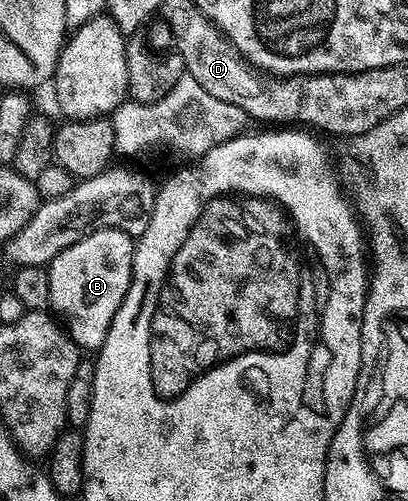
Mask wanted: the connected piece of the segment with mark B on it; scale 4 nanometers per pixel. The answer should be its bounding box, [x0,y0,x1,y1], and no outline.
[47,230,134,351]

